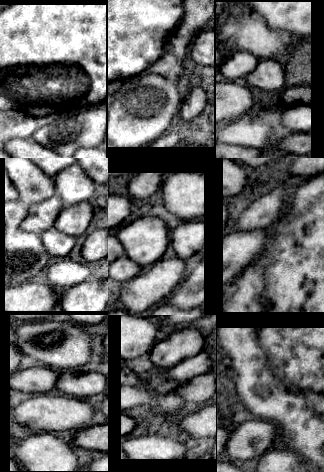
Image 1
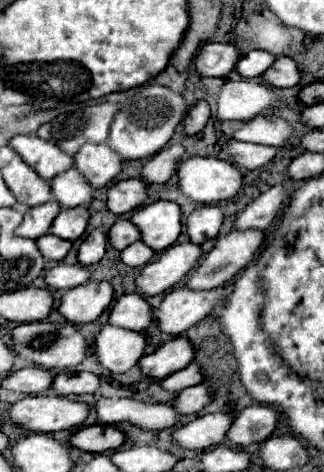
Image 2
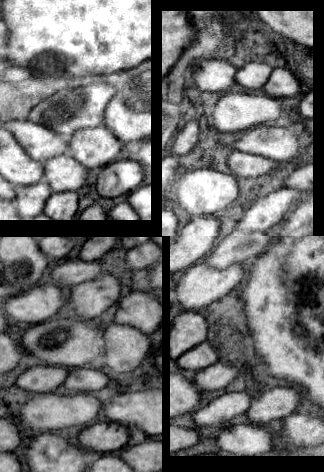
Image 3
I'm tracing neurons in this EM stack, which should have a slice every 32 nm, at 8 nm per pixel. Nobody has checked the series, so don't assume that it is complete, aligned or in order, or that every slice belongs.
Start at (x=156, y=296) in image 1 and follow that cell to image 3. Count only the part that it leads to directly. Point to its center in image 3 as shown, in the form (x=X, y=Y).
(x=195, y=242)

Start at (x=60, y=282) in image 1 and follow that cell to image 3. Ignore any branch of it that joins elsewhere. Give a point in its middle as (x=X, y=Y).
(x=74, y=272)

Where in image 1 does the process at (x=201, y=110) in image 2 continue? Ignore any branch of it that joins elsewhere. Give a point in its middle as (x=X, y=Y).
(x=195, y=103)

